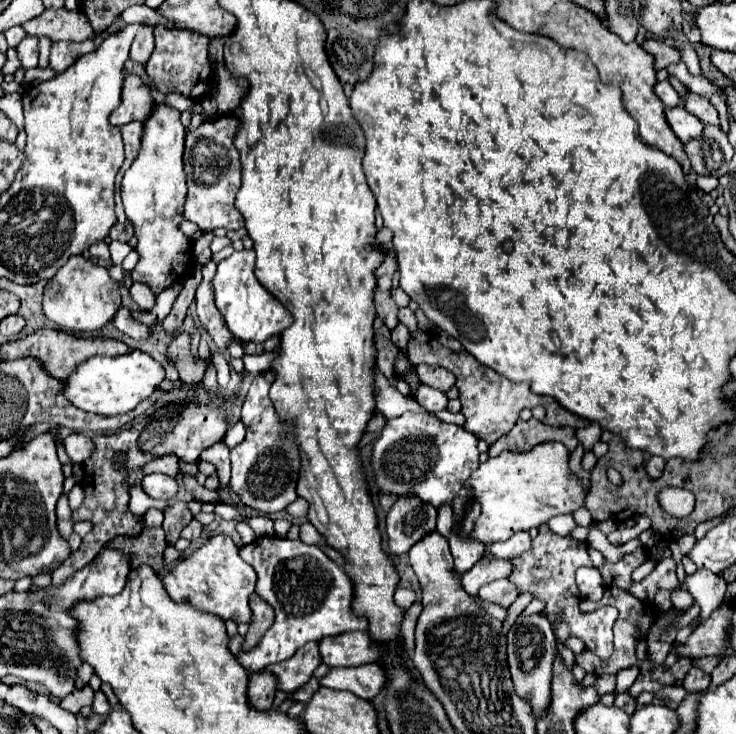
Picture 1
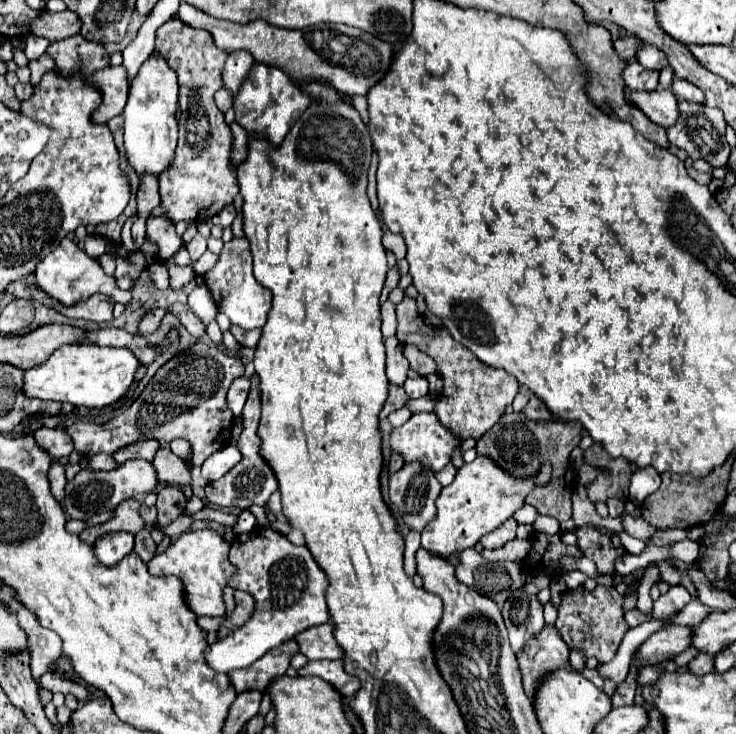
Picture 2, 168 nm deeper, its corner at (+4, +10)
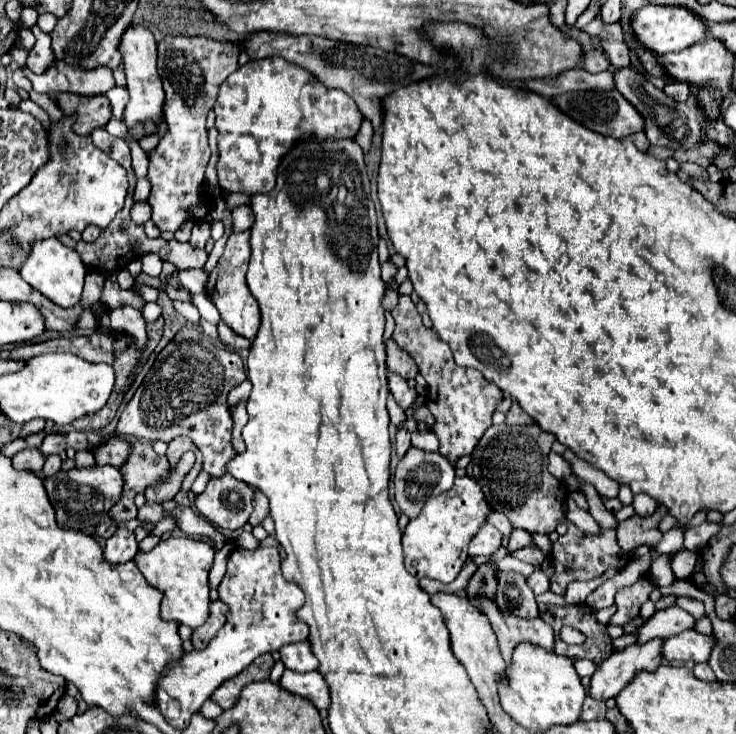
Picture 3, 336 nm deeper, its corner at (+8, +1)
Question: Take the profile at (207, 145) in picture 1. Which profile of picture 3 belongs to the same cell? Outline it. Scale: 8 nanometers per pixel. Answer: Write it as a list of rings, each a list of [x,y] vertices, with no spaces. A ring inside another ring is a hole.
[[[166,35],[158,41],[158,71],[164,83],[164,121],[168,125],[166,133],[160,137],[158,145],[148,153],[148,179],[152,183],[150,193],[150,207],[152,207],[152,221],[160,231],[176,231],[186,219],[202,221],[210,213],[210,205],[204,201],[204,169],[210,161],[210,147],[208,147],[208,131],[206,131],[206,115],[216,101],[218,87],[238,69],[238,55],[240,47],[232,43],[220,43],[206,37],[182,37],[182,35]]]

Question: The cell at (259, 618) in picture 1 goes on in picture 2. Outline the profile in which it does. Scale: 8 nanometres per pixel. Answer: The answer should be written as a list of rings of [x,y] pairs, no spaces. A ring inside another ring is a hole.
[[[234,590],[234,600],[236,600],[234,614],[230,618],[224,618],[224,624],[218,630],[218,638],[220,640],[226,638],[230,634],[230,630],[242,628],[248,622],[248,618],[252,618],[252,614],[256,610],[254,598],[250,594],[246,594],[246,592],[242,592],[242,590]]]

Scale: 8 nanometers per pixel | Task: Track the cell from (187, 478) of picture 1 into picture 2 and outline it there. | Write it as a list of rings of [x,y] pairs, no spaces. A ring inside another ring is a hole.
[[[162,446],[154,458],[154,464],[160,482],[172,484],[172,486],[188,486],[192,476],[190,476],[190,468],[188,464],[178,458],[168,446]]]

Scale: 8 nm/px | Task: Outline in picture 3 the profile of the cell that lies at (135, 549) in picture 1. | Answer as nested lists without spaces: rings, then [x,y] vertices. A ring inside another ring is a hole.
[[[144,503],[144,505],[138,509],[138,519],[156,525],[156,523],[162,519],[162,513],[164,513],[162,505],[158,505],[158,503],[154,503],[154,505],[152,505],[152,503]]]

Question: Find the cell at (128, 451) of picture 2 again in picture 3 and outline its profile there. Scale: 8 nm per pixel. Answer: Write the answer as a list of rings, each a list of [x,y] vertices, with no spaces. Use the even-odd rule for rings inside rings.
[[[104,439],[98,447],[92,449],[96,465],[112,465],[112,467],[120,467],[120,463],[124,463],[124,459],[128,459],[128,441],[124,439]]]

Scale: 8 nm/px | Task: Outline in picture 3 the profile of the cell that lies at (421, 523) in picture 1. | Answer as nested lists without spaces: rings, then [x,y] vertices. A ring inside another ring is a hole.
[[[410,447],[406,451],[406,455],[400,459],[396,473],[394,473],[396,503],[404,515],[414,519],[422,511],[422,507],[430,495],[440,495],[440,493],[448,491],[452,487],[452,483],[454,483],[454,465],[444,455],[440,455],[438,451],[430,453],[430,451]]]

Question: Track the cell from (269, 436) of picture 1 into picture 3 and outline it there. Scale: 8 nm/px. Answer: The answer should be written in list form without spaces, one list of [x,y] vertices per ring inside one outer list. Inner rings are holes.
[[[232,475],[212,477],[204,493],[196,495],[194,505],[218,529],[236,531],[248,523],[252,513],[252,487]]]

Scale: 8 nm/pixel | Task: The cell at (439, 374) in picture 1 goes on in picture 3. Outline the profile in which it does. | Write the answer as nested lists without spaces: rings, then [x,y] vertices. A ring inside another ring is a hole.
[[[388,339],[386,341],[386,367],[392,371],[392,373],[398,373],[402,375],[404,379],[414,379],[418,375],[418,367],[414,363],[414,359],[404,351],[400,349],[394,339]]]

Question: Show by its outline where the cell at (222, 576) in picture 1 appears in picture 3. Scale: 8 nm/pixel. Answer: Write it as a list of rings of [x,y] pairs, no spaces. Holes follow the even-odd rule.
[[[170,537],[160,541],[152,551],[138,553],[134,559],[140,573],[146,581],[164,593],[160,603],[160,617],[164,621],[176,621],[180,625],[188,625],[192,629],[200,627],[208,619],[208,571],[214,561],[214,547],[210,543],[190,539],[190,537]]]

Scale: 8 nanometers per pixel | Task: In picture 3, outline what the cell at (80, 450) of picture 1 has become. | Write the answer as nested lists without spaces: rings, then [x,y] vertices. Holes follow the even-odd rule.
[[[24,449],[24,451],[18,451],[18,453],[12,457],[12,467],[18,469],[18,471],[38,473],[38,471],[42,471],[44,459],[46,459],[46,457],[40,455],[38,449]]]

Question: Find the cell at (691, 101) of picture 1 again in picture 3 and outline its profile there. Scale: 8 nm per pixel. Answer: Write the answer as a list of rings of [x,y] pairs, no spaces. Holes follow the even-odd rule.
[[[670,81],[670,83],[666,83],[664,93],[672,95],[676,101],[686,101],[690,97],[690,83],[688,81]]]

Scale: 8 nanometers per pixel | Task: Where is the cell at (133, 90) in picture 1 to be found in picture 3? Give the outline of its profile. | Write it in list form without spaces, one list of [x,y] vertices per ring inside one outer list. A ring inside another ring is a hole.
[[[58,93],[56,103],[66,117],[76,115],[76,121],[72,125],[72,131],[76,135],[90,135],[94,129],[104,127],[112,117],[112,109],[106,95],[84,99],[72,93]]]

